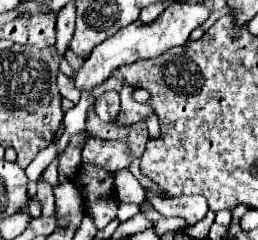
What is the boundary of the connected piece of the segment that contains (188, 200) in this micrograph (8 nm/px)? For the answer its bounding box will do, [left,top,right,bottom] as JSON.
[145,191,209,223]

